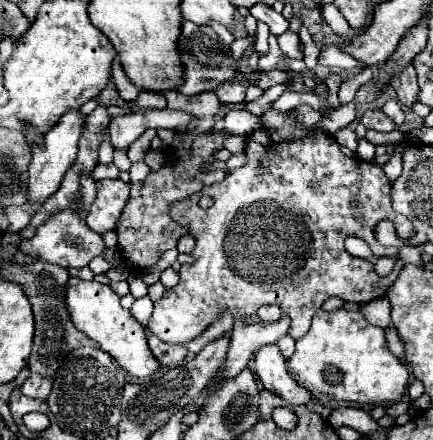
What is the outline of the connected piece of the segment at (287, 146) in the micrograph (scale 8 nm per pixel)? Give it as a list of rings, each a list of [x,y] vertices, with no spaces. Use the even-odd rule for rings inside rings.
[[[286,125],[280,131],[254,131],[246,141],[244,155],[248,157],[248,163],[242,169],[228,173],[222,183],[204,187],[202,191],[170,205],[170,217],[178,225],[186,225],[190,229],[190,235],[196,239],[196,249],[192,251],[194,263],[182,265],[180,283],[154,301],[154,311],[148,319],[148,331],[166,343],[186,345],[212,321],[216,321],[218,313],[230,311],[234,315],[242,311],[248,319],[258,311],[258,307],[262,307],[262,303],[274,303],[286,311],[290,317],[288,335],[292,339],[300,339],[310,329],[312,315],[326,299],[340,297],[346,303],[368,303],[384,297],[404,267],[404,263],[396,263],[388,277],[378,277],[370,261],[354,257],[344,249],[344,239],[354,235],[364,239],[376,257],[398,255],[396,247],[382,247],[374,239],[374,227],[382,219],[396,223],[400,237],[408,239],[408,235],[414,235],[412,223],[392,209],[390,181],[382,167],[346,157],[332,135],[292,125]],[[202,195],[216,199],[206,211],[198,205]],[[352,201],[360,205],[362,221],[356,221],[350,207]]]

